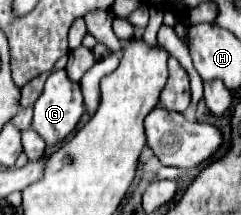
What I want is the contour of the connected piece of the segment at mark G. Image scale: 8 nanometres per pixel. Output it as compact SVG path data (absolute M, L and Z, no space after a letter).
M52 71L42 95L38 97L38 101L34 103L34 119L32 119L32 129L52 147L58 145L60 141L64 141L78 125L82 113L84 113L84 101L82 101L82 89L80 83L72 81L68 77L68 73L62 71Z

